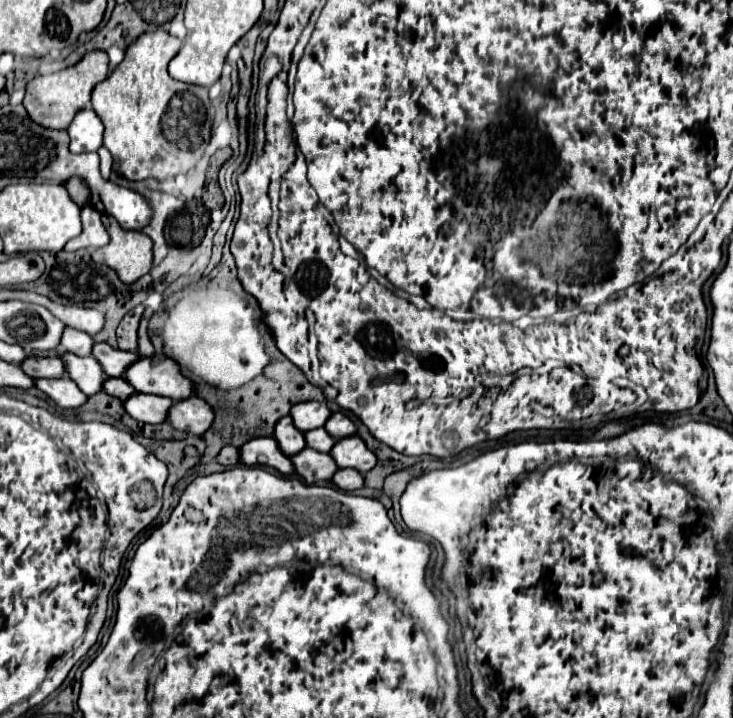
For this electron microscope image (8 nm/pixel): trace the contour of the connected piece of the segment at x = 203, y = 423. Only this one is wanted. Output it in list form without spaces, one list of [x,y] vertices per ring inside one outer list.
[[[197,395],[185,401],[177,401],[169,413],[169,421],[175,429],[187,431],[193,435],[203,435],[211,427],[213,419],[215,419],[213,407]]]

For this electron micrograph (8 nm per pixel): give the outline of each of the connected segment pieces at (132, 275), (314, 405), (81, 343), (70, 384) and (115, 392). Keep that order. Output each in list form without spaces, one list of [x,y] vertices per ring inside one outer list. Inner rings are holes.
[[[103,215],[103,225],[107,227],[111,241],[93,251],[93,261],[117,271],[123,283],[135,283],[149,273],[153,263],[153,241],[141,231],[121,229],[111,215]]]
[[[319,401],[299,403],[299,405],[295,405],[295,409],[291,409],[293,423],[303,433],[317,429],[317,427],[323,427],[327,423],[327,419],[331,417],[331,413],[333,411],[325,403],[319,403]]]
[[[67,327],[67,329],[63,331],[61,347],[67,349],[69,353],[73,353],[73,355],[89,357],[91,351],[93,351],[93,345],[95,345],[93,335],[85,333],[85,331],[77,331],[77,329],[71,329],[71,327]]]
[[[69,377],[37,379],[35,385],[63,409],[79,409],[87,401],[87,395]]]
[[[119,377],[119,379],[109,379],[107,381],[107,385],[105,385],[105,391],[109,393],[109,395],[113,395],[113,397],[119,397],[121,401],[125,401],[125,399],[129,399],[131,395],[135,395],[137,391],[133,389],[133,385],[129,385],[127,383],[127,379],[123,379],[123,377]]]

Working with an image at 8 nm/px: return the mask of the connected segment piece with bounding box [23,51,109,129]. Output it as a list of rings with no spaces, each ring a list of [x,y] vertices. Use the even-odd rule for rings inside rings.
[[[91,51],[87,53],[77,65],[67,67],[65,71],[59,73],[49,73],[49,75],[37,75],[27,83],[23,107],[27,109],[29,117],[45,127],[45,129],[67,129],[69,123],[73,121],[75,113],[87,107],[91,101],[91,91],[97,83],[107,79],[109,75],[109,57],[105,51]]]

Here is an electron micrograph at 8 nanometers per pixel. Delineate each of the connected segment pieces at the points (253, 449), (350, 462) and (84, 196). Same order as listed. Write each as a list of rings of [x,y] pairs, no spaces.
[[[257,437],[241,447],[241,463],[245,465],[267,465],[285,475],[295,473],[291,459],[279,449],[275,437]]]
[[[357,435],[339,439],[335,443],[335,449],[331,449],[331,457],[335,457],[335,463],[339,467],[353,467],[363,475],[377,465],[377,455]]]
[[[73,177],[65,183],[65,189],[69,191],[71,199],[77,203],[77,205],[87,205],[89,203],[89,189],[85,185],[85,181],[81,177]]]

